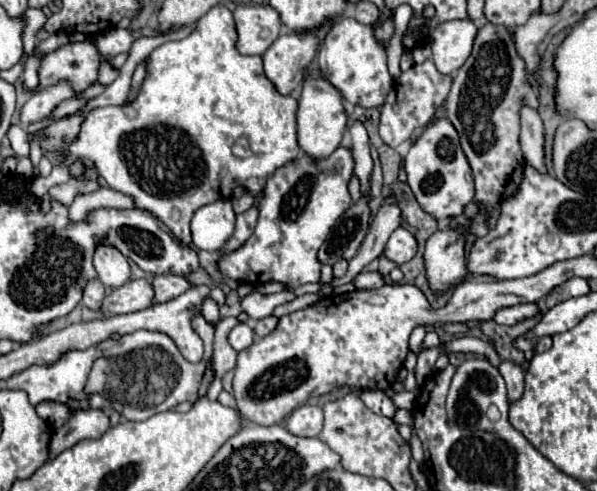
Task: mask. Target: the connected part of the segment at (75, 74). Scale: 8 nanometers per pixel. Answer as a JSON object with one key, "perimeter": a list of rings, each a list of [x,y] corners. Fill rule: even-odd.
{"perimeter":[[[91,41],[69,43],[59,47],[39,63],[39,87],[31,93],[39,93],[59,81],[67,81],[73,91],[85,91],[97,81],[99,53]]]}

